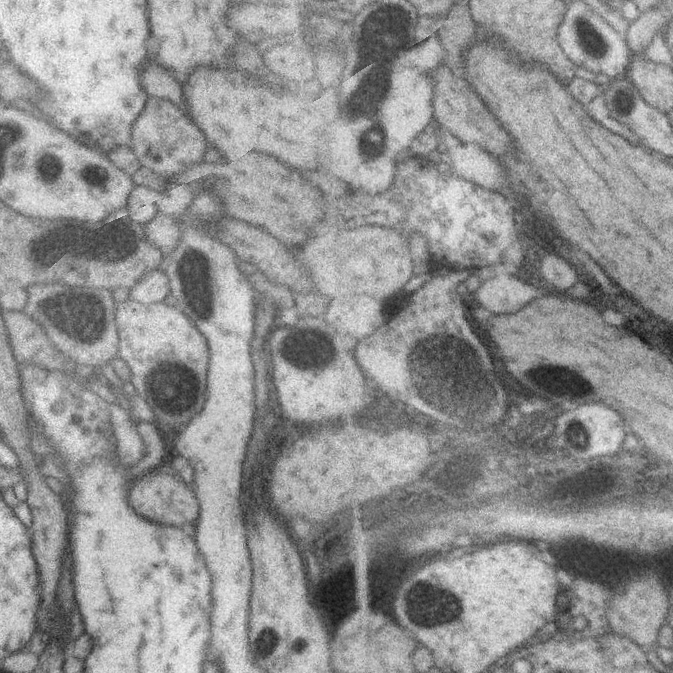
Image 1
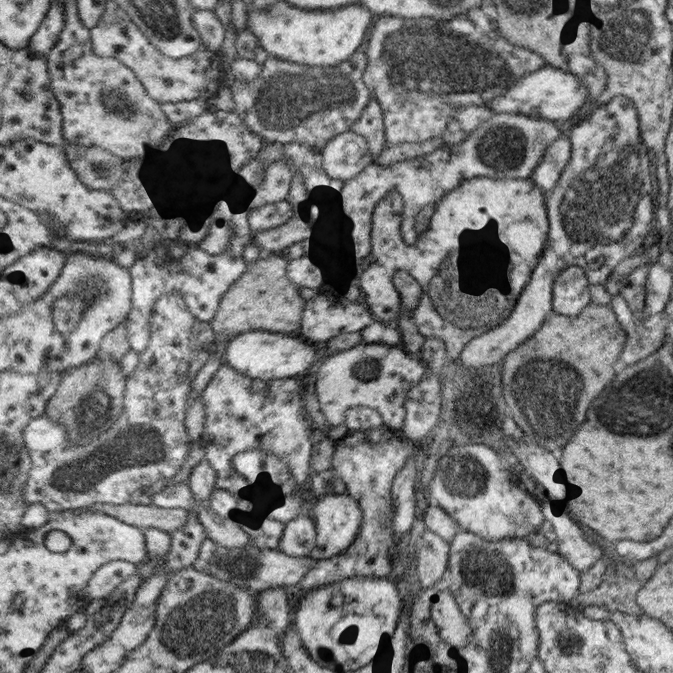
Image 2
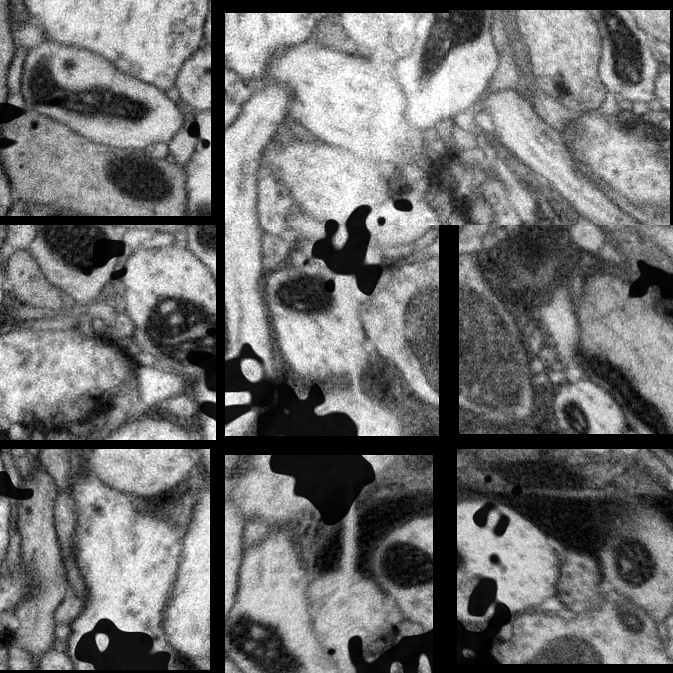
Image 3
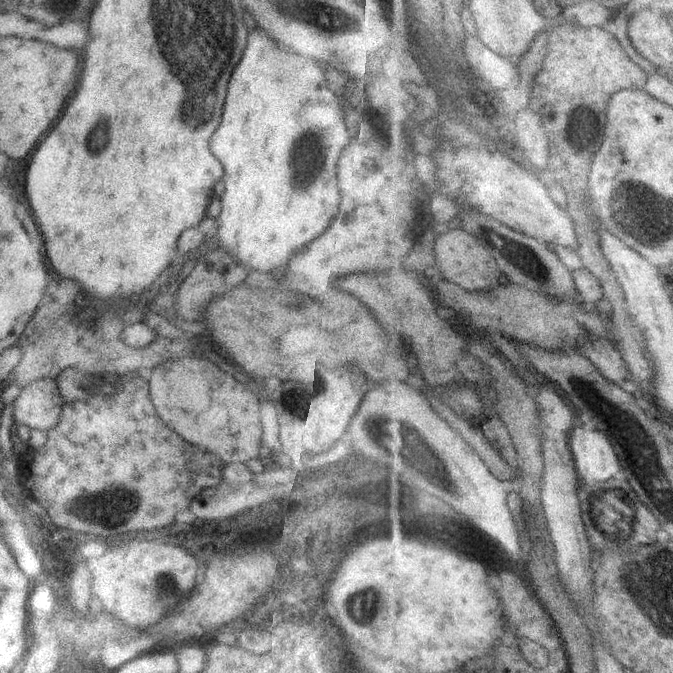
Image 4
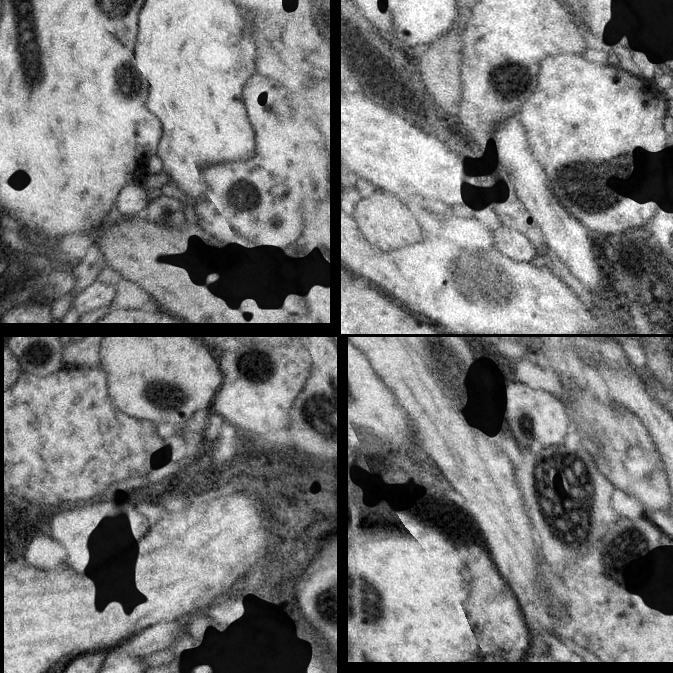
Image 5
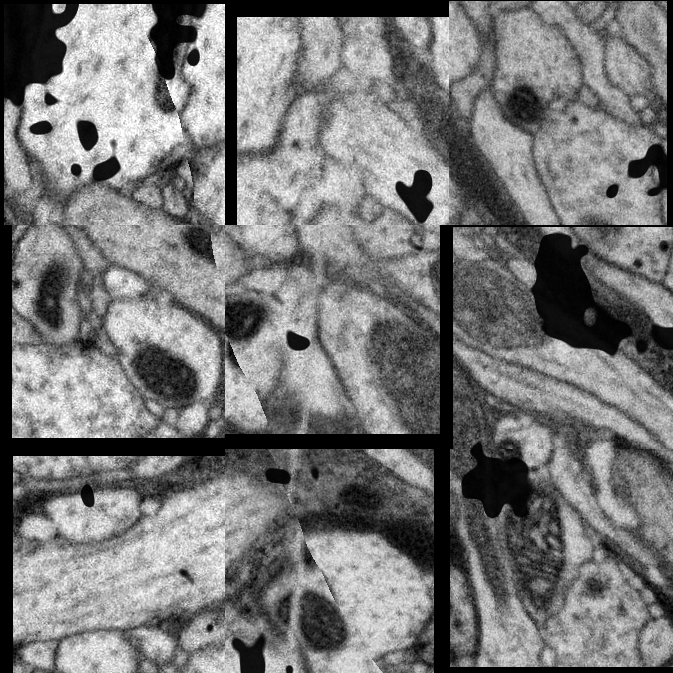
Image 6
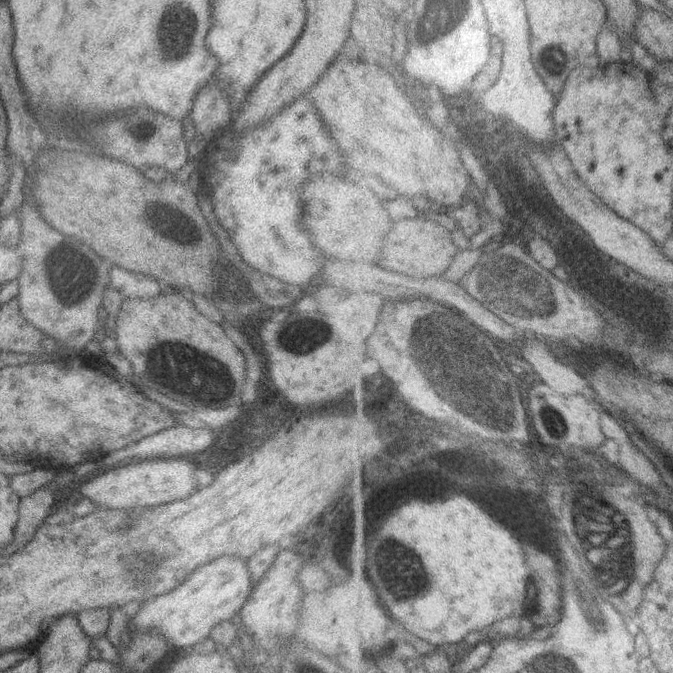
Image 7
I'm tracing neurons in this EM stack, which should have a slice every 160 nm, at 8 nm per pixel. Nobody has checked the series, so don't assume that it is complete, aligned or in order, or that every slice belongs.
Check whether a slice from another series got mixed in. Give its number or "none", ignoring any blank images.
2

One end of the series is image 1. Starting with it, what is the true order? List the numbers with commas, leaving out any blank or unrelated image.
1, 3, 7, 6, 5, 4

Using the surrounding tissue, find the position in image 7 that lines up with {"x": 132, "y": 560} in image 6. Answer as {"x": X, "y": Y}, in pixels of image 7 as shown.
{"x": 171, "y": 534}

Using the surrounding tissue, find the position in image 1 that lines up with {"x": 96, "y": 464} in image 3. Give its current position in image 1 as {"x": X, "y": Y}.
{"x": 111, "y": 521}

